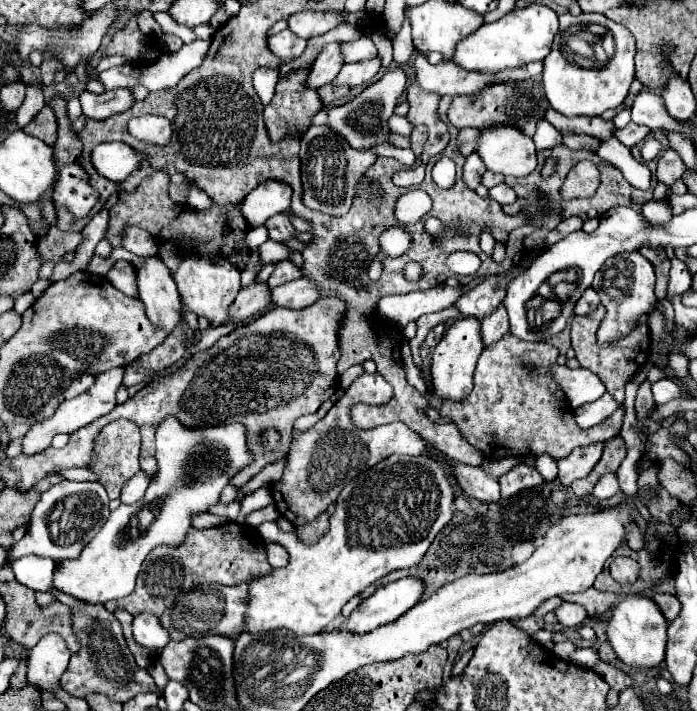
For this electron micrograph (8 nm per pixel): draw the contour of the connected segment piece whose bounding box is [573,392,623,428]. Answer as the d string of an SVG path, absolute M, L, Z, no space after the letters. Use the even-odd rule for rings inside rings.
M607 392L601 396L601 400L595 400L591 404L583 404L579 408L573 410L575 414L575 422L581 426L581 428L591 428L595 424L599 424L601 420L605 420L605 416L611 416L611 412L615 412L617 408L623 408L623 406L617 406L613 402L613 396L609 396Z

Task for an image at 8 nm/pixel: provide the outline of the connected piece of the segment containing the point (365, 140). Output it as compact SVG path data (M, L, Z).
M401 68L385 72L379 82L367 86L351 102L337 106L337 108L331 108L329 110L329 126L335 132L341 132L341 136L345 136L345 140L349 140L349 144L353 144L353 148L373 148L375 144L387 142L387 134L389 134L387 120L393 114L393 108L399 102L397 96L403 94L405 84L407 84L407 76Z

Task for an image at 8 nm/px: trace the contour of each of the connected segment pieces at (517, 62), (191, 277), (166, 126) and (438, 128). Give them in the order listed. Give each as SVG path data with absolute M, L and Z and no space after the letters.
M533 4L521 10L513 10L491 24L483 24L471 36L461 40L451 60L463 64L463 68L477 70L477 72L497 72L505 68L517 68L529 62L545 60L545 56L551 52L557 26L559 26L557 14L547 6Z
M191 254L189 258L185 258L179 264L179 270L175 272L175 282L177 288L181 292L181 300L185 306L189 306L195 314L199 316L207 316L209 322L213 322L215 326L223 324L227 318L227 310L229 304L235 300L237 292L239 292L239 280L241 280L241 272L231 266L227 260L219 258L219 256L195 256Z
M139 116L129 120L129 134L141 142L165 146L171 140L171 124L165 116Z
M411 82L407 86L407 96L409 96L409 114L407 120L417 126L425 124L431 134L449 134L447 126L437 118L437 104L439 104L439 94L423 90L417 82Z

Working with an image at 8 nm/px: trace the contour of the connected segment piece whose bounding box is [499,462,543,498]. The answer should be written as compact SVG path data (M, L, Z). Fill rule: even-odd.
M521 462L513 470L503 474L499 478L499 482L501 482L501 498L509 498L509 496L513 496L513 494L517 494L521 490L541 486L543 478L535 468L531 468L531 466Z

